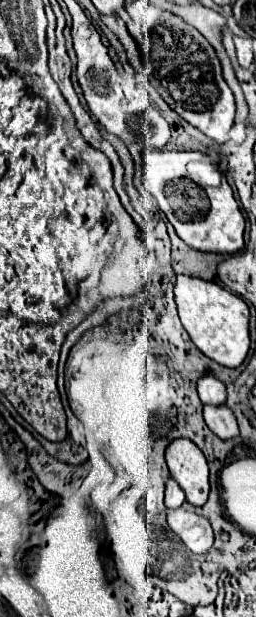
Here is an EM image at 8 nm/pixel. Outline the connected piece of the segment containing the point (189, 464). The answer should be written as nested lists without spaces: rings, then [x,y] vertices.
[[[173,439],[165,453],[171,477],[185,491],[191,505],[205,505],[209,495],[209,467],[203,451],[191,439]]]

